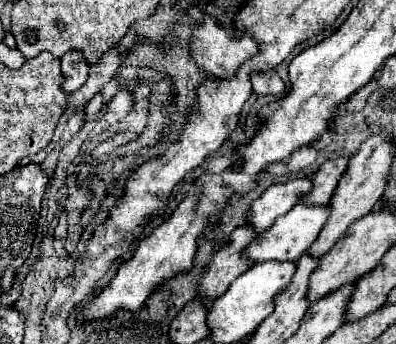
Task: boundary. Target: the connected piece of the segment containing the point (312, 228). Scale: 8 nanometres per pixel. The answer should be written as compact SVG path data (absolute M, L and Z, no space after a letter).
M299 202L297 206L293 206L293 210L289 210L289 214L277 218L269 230L265 230L263 234L259 234L253 240L253 244L243 252L243 256L251 264L269 262L269 260L297 262L305 254L305 250L311 246L313 238L317 238L317 230L321 230L321 226L325 224L325 214L327 212L329 212L329 206L313 208L313 206L305 206L303 202Z

